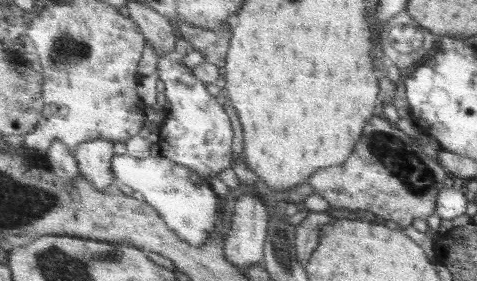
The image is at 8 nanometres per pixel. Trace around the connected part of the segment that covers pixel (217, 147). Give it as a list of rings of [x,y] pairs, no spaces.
[[[171,53],[161,54],[161,62],[159,65],[157,63],[156,68],[159,78],[165,84],[164,94],[170,107],[165,121],[158,129],[160,155],[169,158],[175,164],[189,168],[201,178],[217,176],[221,170],[231,165],[231,120],[223,110],[224,105],[205,90],[205,83],[189,72],[187,66],[173,64],[169,55]]]

